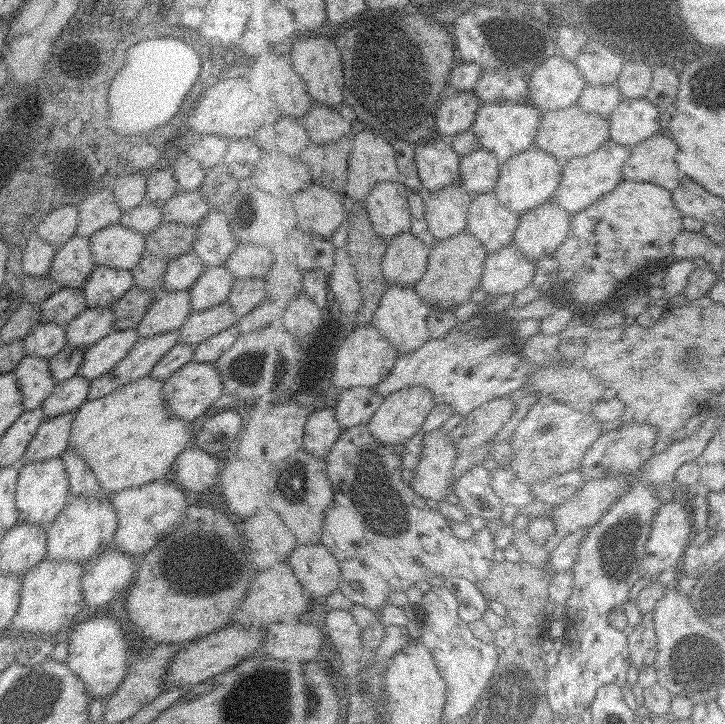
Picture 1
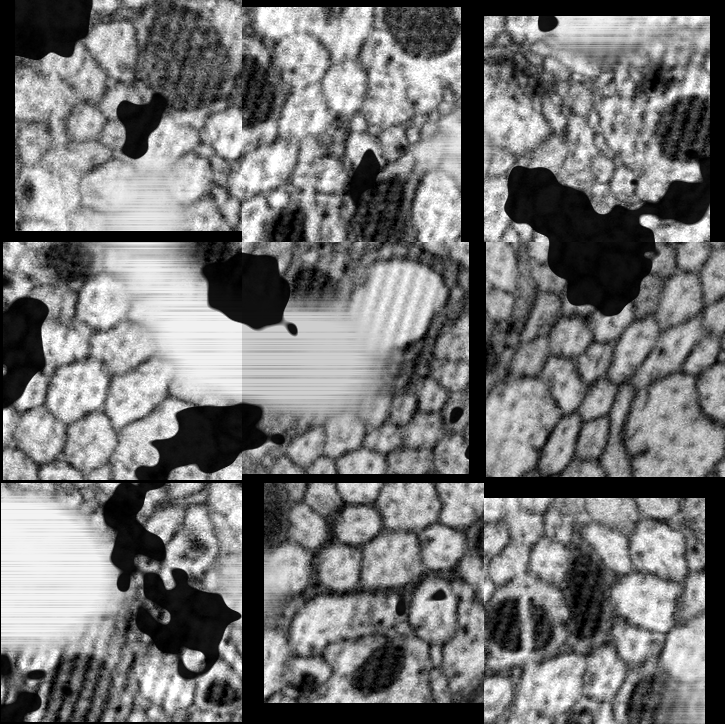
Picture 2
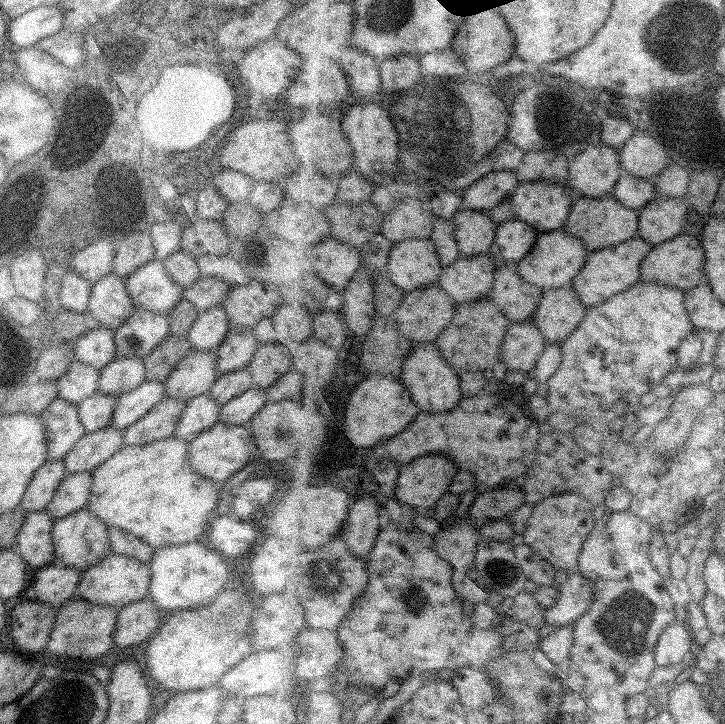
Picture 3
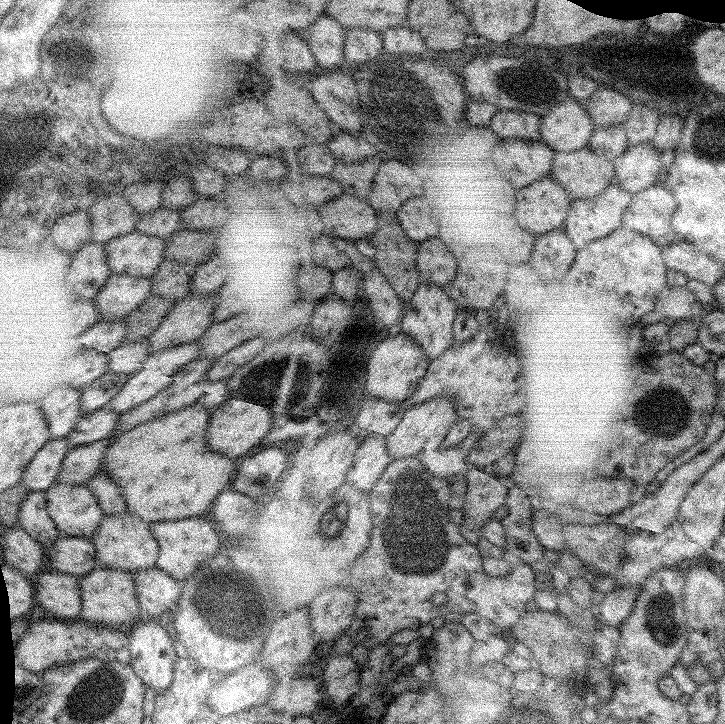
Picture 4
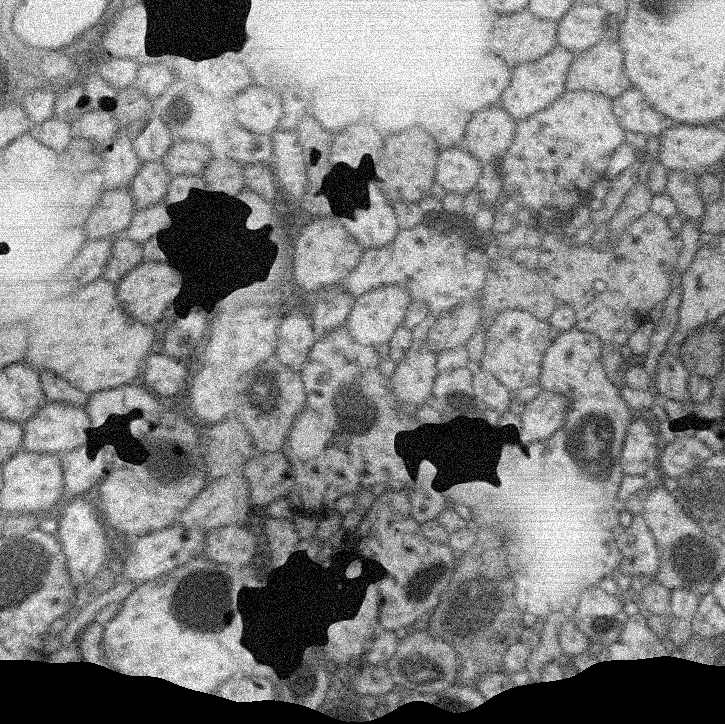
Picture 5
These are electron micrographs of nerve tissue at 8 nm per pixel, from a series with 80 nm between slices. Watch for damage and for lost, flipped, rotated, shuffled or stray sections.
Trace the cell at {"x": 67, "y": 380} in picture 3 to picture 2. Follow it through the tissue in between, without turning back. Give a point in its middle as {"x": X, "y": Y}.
{"x": 571, "y": 336}

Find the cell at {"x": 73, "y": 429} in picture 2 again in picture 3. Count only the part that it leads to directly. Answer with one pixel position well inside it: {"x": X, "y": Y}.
{"x": 561, "y": 312}

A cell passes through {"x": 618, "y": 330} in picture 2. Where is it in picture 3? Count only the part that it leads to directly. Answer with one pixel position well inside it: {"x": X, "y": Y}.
{"x": 119, "y": 376}

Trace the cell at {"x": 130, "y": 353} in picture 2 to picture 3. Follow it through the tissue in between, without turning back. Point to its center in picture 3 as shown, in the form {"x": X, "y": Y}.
{"x": 602, "y": 223}

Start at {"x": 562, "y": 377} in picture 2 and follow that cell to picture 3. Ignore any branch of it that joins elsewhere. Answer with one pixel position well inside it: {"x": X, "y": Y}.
{"x": 63, "y": 426}

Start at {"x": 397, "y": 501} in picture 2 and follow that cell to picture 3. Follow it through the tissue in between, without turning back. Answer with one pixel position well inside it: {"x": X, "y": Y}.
{"x": 118, "y": 579}

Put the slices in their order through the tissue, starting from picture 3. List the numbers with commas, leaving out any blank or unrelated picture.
3, 5, 1, 4, 2

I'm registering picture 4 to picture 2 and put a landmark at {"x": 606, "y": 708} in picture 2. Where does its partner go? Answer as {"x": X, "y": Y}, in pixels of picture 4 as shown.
{"x": 366, "y": 490}

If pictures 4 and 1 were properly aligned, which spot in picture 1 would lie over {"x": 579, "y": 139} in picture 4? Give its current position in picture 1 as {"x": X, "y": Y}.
{"x": 574, "y": 91}

